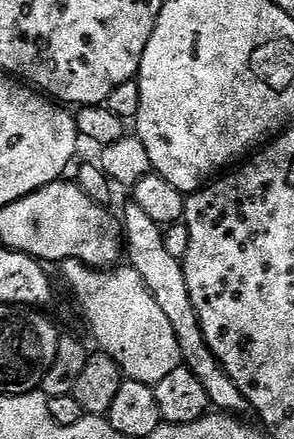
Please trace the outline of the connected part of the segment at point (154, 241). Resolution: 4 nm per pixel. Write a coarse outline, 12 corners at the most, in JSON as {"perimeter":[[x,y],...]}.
{"perimeter":[[135,201],[119,213],[128,265],[167,315],[214,411],[250,417],[201,335],[182,259]]}

